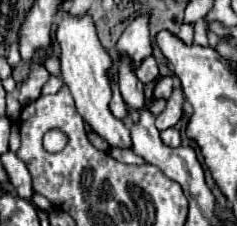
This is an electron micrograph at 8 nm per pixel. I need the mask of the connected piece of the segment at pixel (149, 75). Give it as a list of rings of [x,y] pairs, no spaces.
[[[148,57],[148,59],[144,59],[144,61],[142,61],[140,69],[136,71],[136,77],[138,77],[144,85],[146,85],[146,83],[150,83],[150,81],[154,81],[154,79],[158,77],[158,67],[156,67],[154,57]]]

